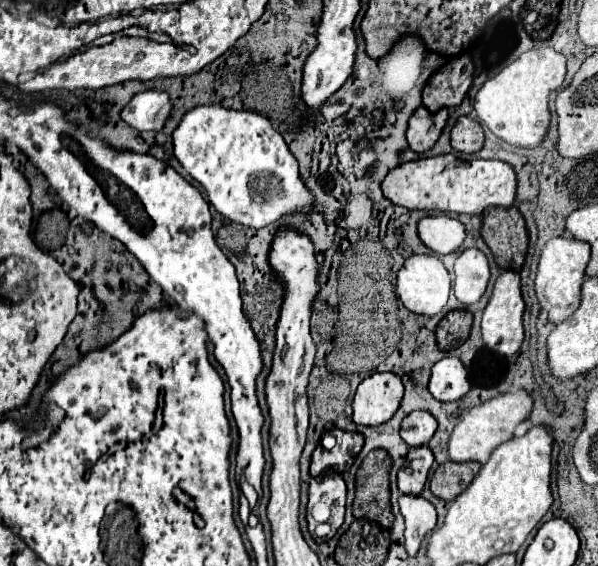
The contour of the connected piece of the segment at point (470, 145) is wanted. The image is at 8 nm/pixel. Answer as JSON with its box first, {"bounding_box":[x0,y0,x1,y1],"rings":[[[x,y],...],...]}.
{"bounding_box":[450,115,484,153],"rings":[[[468,115],[458,117],[456,125],[450,131],[450,143],[454,151],[460,151],[460,153],[480,151],[484,145],[484,133],[482,133],[480,123]]]}

